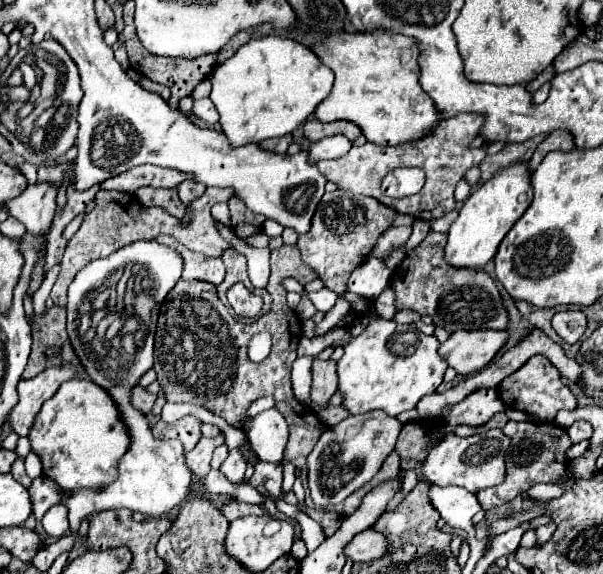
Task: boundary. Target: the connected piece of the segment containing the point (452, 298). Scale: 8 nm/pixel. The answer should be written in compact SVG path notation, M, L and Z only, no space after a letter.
M430 232L426 240L410 252L392 276L392 288L396 292L398 310L412 308L418 314L432 316L436 326L442 326L448 332L456 330L504 330L508 326L508 310L502 304L502 296L494 280L484 270L466 270L450 268L444 262L446 234Z

